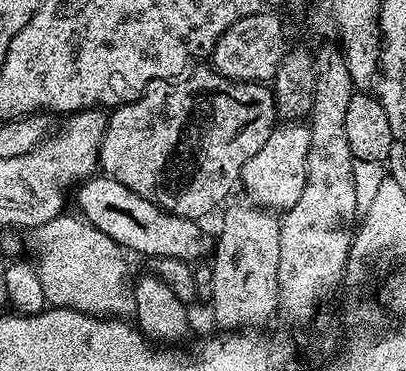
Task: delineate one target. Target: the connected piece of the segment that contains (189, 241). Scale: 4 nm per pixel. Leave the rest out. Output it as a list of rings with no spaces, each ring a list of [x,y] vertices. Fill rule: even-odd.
[[[93,175],[87,181],[79,182],[76,191],[76,205],[81,209],[79,212],[83,220],[110,235],[110,239],[114,239],[114,243],[118,243],[129,254],[145,253],[148,259],[173,257],[196,263],[204,253],[204,233],[193,218],[179,217],[159,209],[150,203],[150,199],[142,199],[142,195],[130,191],[130,187],[122,187],[122,183],[113,177]]]

